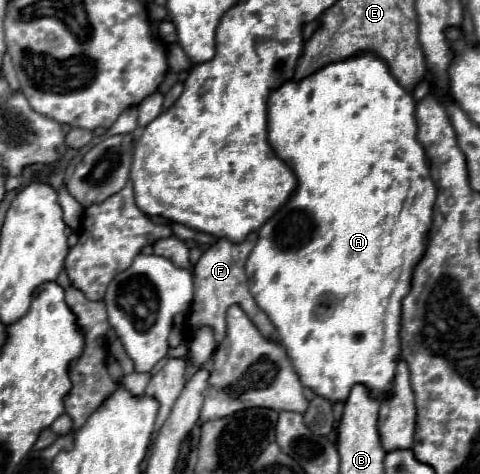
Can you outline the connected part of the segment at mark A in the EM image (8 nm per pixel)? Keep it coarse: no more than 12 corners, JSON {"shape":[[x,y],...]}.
{"shape":[[375,52],[271,92],[245,272],[303,386],[383,396],[437,188]]}

